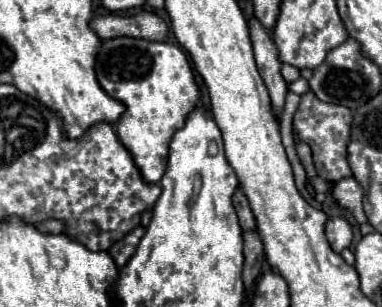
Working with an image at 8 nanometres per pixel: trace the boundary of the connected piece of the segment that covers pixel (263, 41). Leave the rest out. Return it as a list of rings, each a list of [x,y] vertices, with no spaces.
[[[251,17],[249,21],[249,33],[251,33],[259,75],[263,77],[263,83],[269,91],[273,111],[279,115],[283,111],[283,103],[287,95],[287,83],[281,75],[279,51],[271,39],[271,33],[267,33],[267,29],[259,29],[259,21],[255,21],[255,17]]]

